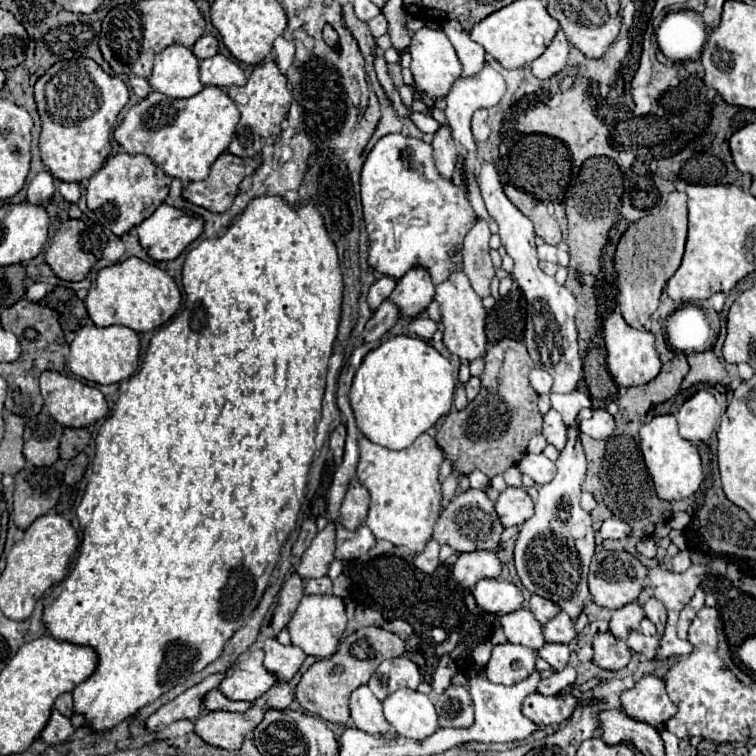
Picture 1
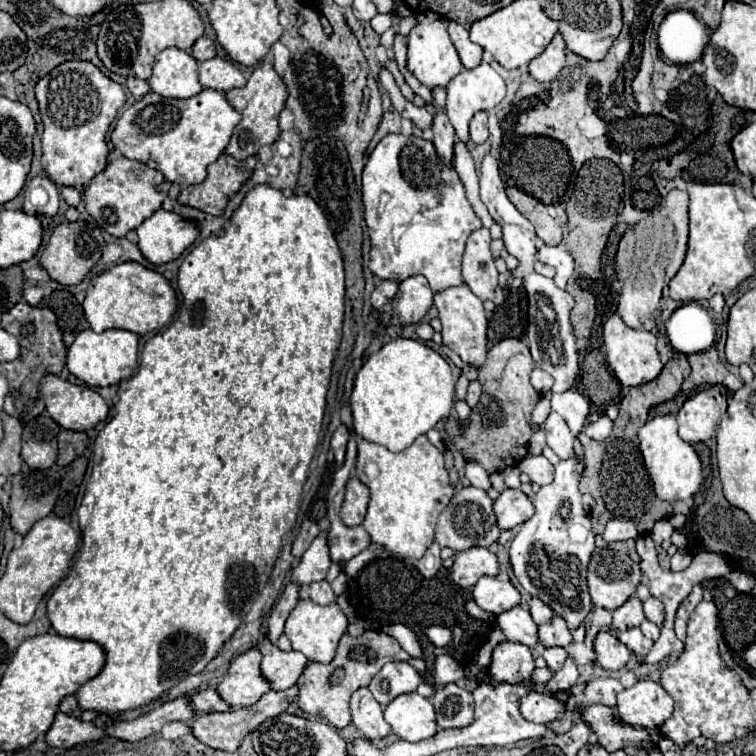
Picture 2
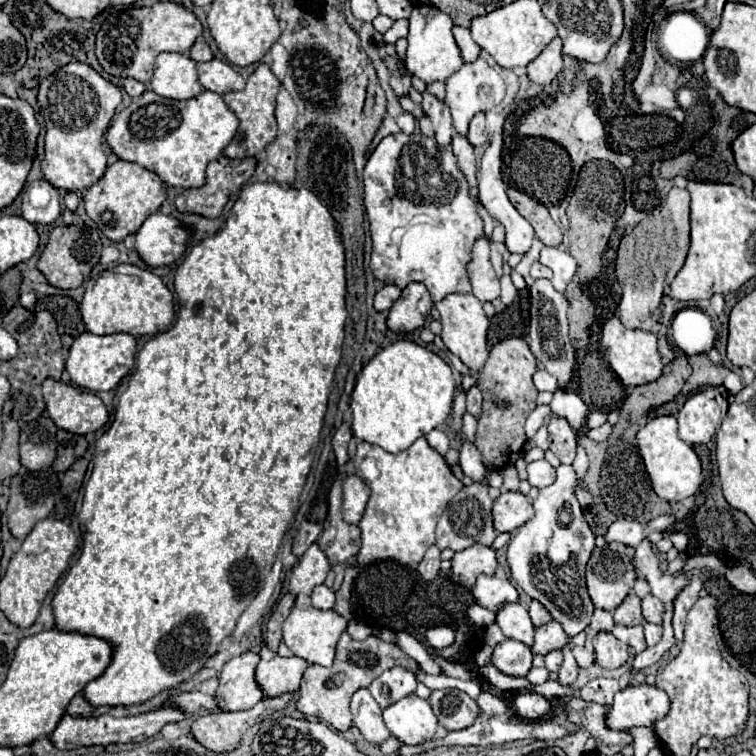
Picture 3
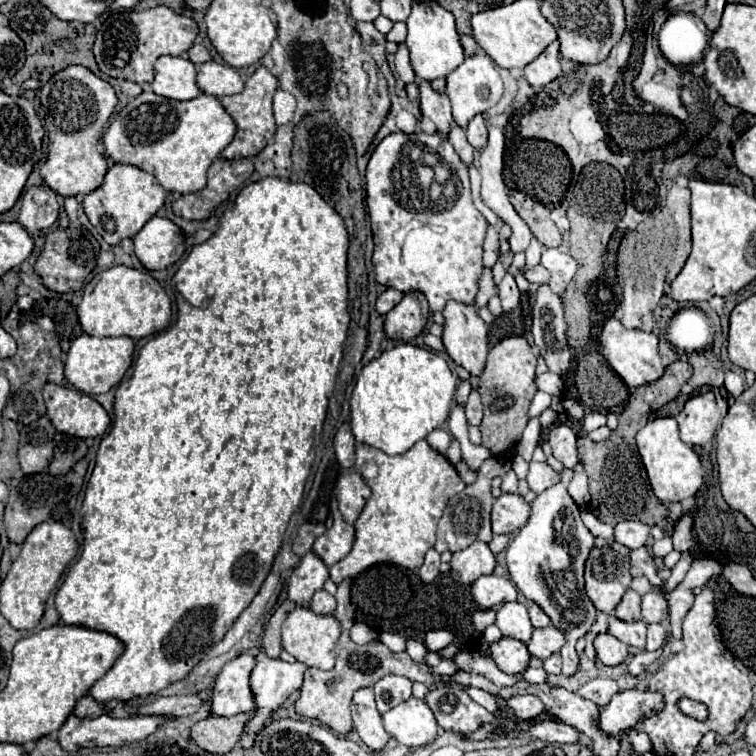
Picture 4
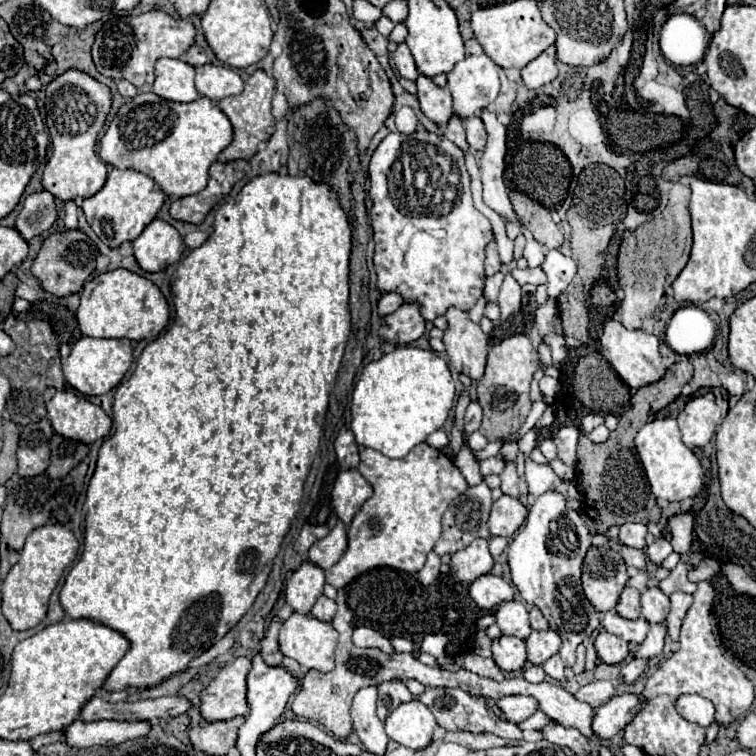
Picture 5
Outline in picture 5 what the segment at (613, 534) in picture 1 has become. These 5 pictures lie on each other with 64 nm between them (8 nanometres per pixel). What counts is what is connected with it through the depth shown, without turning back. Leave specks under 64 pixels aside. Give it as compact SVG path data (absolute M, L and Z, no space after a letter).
M626 522L620 526L620 534L618 534L618 540L624 544L624 546L630 546L630 548L644 548L646 546L646 524L634 524L634 522Z

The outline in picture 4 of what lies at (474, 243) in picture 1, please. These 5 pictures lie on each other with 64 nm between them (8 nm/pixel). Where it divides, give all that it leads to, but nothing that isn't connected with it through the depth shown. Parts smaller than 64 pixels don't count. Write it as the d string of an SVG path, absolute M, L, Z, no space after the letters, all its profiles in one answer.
M484 266L482 276L480 276L480 280L478 280L476 306L478 306L478 308L482 308L482 306L484 306L484 304L488 304L488 300L490 300L492 296L496 296L496 294L498 294L498 286L496 286L496 284L494 284L494 280L492 280L492 270Z

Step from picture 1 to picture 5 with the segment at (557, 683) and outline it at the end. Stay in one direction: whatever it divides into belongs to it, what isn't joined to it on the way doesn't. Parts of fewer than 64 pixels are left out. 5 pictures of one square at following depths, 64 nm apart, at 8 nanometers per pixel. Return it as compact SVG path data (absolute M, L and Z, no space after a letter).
M556 490L544 492L530 506L526 524L514 534L512 544L508 546L508 566L512 582L520 590L526 602L538 606L544 618L550 622L550 628L558 630L562 636L560 656L566 668L572 668L576 662L576 646L598 628L598 612L586 600L582 592L582 560L592 544L592 536L584 526L576 510L566 508L566 496Z

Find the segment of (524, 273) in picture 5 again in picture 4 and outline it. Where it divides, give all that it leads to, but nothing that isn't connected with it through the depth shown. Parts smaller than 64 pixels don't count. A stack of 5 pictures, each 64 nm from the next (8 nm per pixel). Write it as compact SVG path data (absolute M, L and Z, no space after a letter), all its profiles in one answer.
M534 266L534 268L530 268L526 274L526 280L528 282L534 282L534 284L542 284L542 282L548 282L550 280L550 274L548 274L548 270L544 268L544 266Z

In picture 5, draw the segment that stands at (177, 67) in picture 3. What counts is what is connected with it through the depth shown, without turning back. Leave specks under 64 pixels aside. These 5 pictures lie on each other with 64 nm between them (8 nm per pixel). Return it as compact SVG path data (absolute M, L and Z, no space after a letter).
M160 58L156 62L156 80L152 92L174 102L192 102L198 98L194 86L194 66L176 58Z

